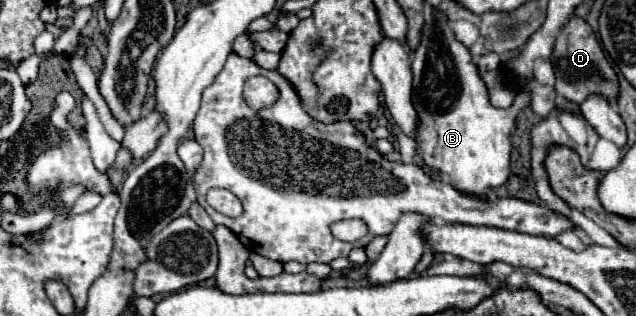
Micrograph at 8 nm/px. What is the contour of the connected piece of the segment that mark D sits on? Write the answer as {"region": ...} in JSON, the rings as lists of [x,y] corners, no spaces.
{"region":[[[569,18],[569,22],[561,28],[561,32],[555,40],[551,62],[553,62],[555,78],[557,78],[555,90],[557,90],[557,94],[565,96],[569,102],[581,104],[583,98],[587,98],[587,94],[603,94],[603,98],[607,98],[607,102],[611,102],[619,96],[617,74],[611,68],[611,64],[607,62],[593,28],[583,18]]]}

